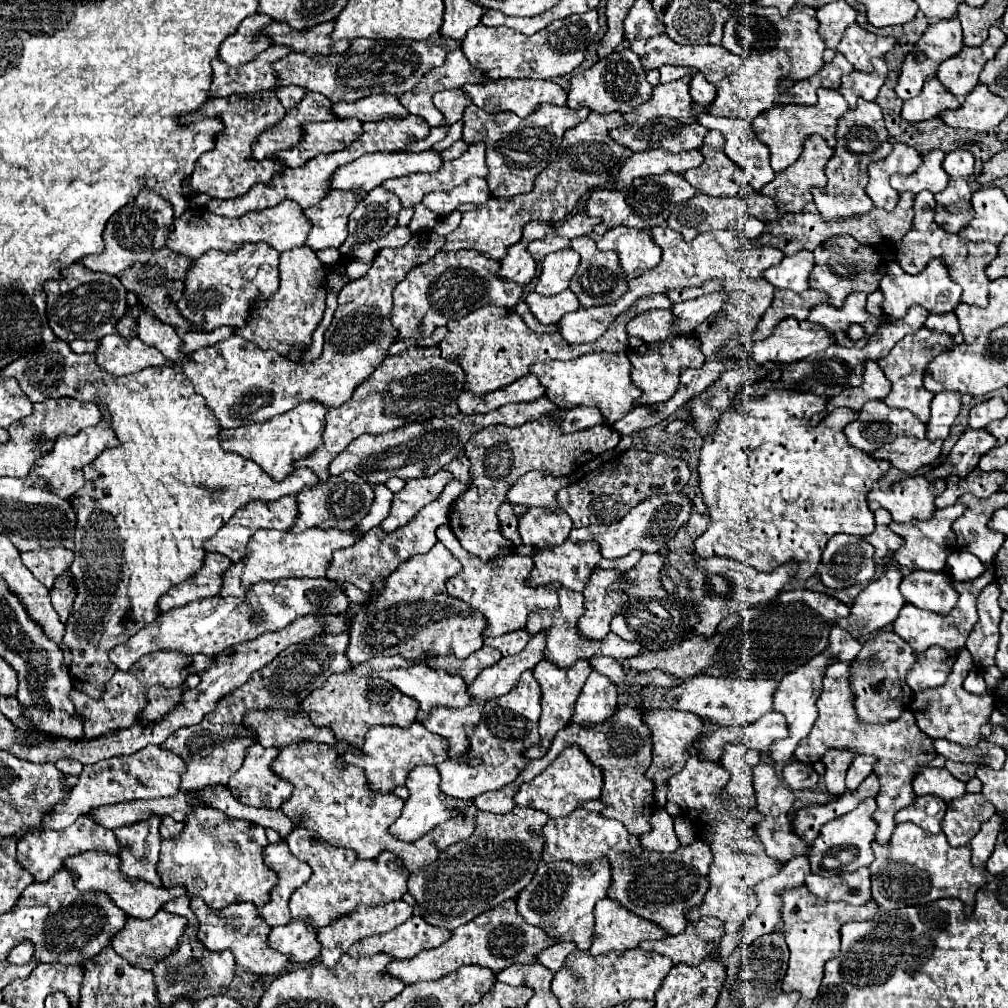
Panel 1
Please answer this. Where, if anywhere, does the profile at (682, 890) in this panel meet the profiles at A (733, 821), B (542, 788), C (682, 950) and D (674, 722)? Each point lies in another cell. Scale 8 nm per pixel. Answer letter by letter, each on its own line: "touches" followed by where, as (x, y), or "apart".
A: touches (706, 877)
B: touches (565, 816)
C: touches (680, 932)
D: apart

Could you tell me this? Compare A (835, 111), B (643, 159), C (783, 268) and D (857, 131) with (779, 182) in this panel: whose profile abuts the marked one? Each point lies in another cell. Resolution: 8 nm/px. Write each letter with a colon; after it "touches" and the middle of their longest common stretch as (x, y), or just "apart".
A: touches (802, 149)
B: apart
C: apart
D: touches (825, 176)

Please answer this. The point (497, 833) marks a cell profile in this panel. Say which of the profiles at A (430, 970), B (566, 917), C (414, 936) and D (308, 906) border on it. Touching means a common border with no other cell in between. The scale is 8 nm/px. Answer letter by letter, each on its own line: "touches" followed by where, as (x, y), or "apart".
A: touches (483, 912)
B: touches (529, 882)
C: touches (433, 925)
D: touches (406, 884)

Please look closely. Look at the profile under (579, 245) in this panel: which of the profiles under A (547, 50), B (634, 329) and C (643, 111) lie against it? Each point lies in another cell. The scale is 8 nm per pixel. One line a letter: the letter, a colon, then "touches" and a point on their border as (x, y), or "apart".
A: apart
B: apart
C: apart

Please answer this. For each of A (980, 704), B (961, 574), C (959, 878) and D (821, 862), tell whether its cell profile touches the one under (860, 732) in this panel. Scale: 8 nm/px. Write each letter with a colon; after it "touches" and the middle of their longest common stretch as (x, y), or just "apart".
A: touches (918, 726)
B: apart
C: touches (889, 839)
D: touches (874, 820)

